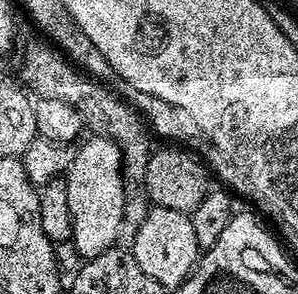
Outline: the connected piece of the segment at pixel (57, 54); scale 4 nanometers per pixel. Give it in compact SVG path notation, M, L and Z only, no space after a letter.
M34 43L27 47L22 61L21 78L31 90L41 98L68 101L81 112L83 124L91 134L99 138L111 139L117 143L123 155L123 174L126 180L126 205L122 214L119 242L125 246L133 246L136 233L140 231L150 212L151 201L145 187L145 171L147 161L151 157L152 147L144 135L146 129L141 116L122 97L105 84L86 76L70 63L64 55L51 44Z

